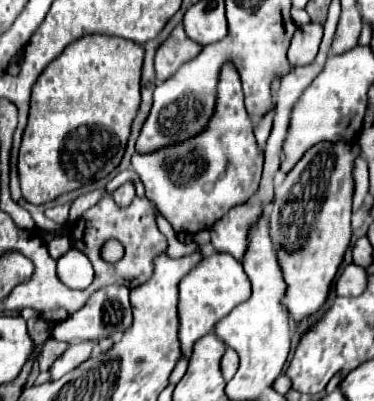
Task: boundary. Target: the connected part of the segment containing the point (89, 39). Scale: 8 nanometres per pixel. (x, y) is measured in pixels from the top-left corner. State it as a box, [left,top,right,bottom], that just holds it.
[18,35,144,203]

